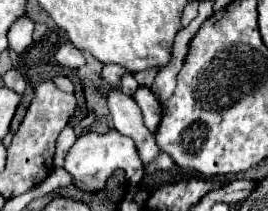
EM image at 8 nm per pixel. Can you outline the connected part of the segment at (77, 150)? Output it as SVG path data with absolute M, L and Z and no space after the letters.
M111 130L107 134L83 134L77 138L77 142L69 148L67 156L65 156L65 166L67 174L73 178L73 186L83 190L83 192L99 192L105 188L107 178L117 170L125 170L129 184L139 184L139 180L143 178L143 160L135 148L135 142L129 136L119 134L117 130Z

